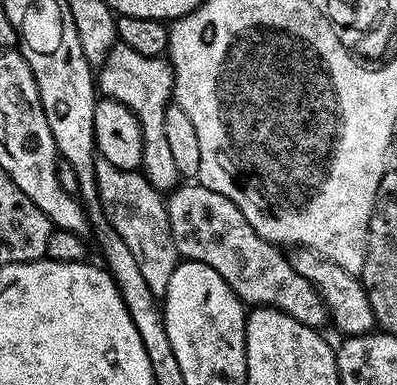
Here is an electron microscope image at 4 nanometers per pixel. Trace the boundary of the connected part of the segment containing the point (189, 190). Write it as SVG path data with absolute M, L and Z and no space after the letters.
M181 185L168 192L167 206L171 237L177 246L178 256L190 263L211 265L211 269L215 269L215 273L219 273L223 277L223 281L227 281L229 288L241 298L242 303L258 307L274 307L287 312L291 317L295 317L295 321L308 327L321 329L324 328L324 323L330 322L329 310L325 307L323 297L311 285L311 281L307 281L307 277L295 273L286 252L280 246L269 243L263 237L259 237L259 233L255 233L255 229L251 229L247 217L243 217L243 213L239 213L235 201L227 201L227 197L223 197L223 193L215 193L200 185Z

